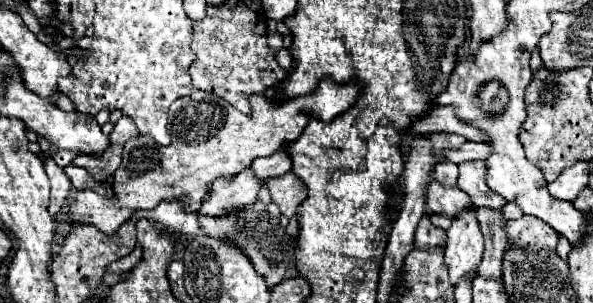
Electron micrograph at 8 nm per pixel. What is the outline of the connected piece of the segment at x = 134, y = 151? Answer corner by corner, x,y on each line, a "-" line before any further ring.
324,78
320,86
308,94
290,100
272,102
264,94
252,94
252,112
242,114
226,100
210,92
194,90
190,96
178,98
170,106
170,146
160,146
148,136
128,140
122,152
122,162
116,170
116,200
110,200
110,214
84,214
84,192
76,192
76,202
70,206
74,224
94,224
102,232
112,234
126,222
136,210
156,208
160,200
190,198
190,210
198,210
210,184
220,176
234,176
248,168
248,164
258,156
270,156
278,152
284,142
296,140
304,130
308,118
304,110
310,110
322,122
330,122
334,116
346,112
358,96
356,82
336,84

